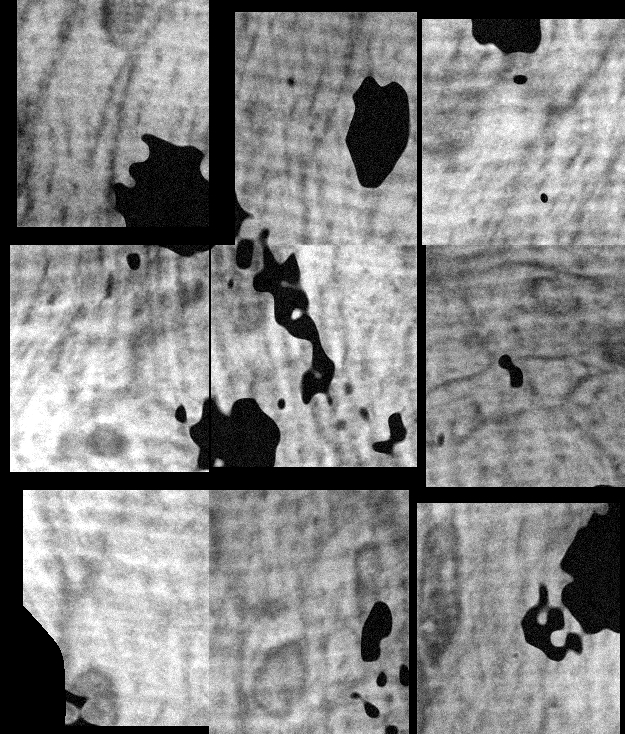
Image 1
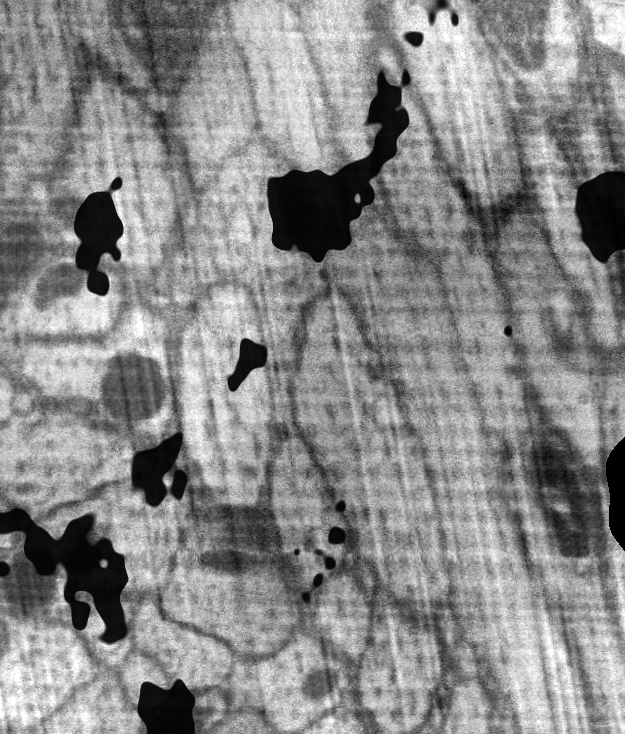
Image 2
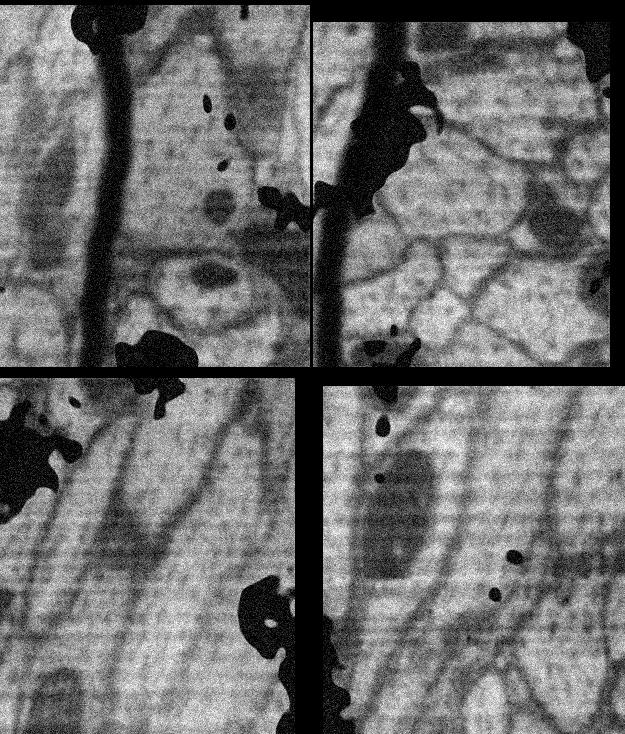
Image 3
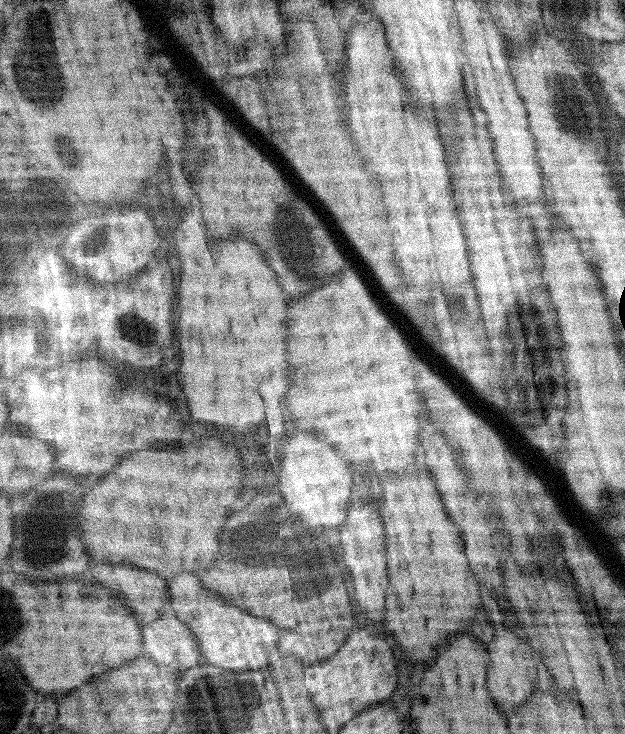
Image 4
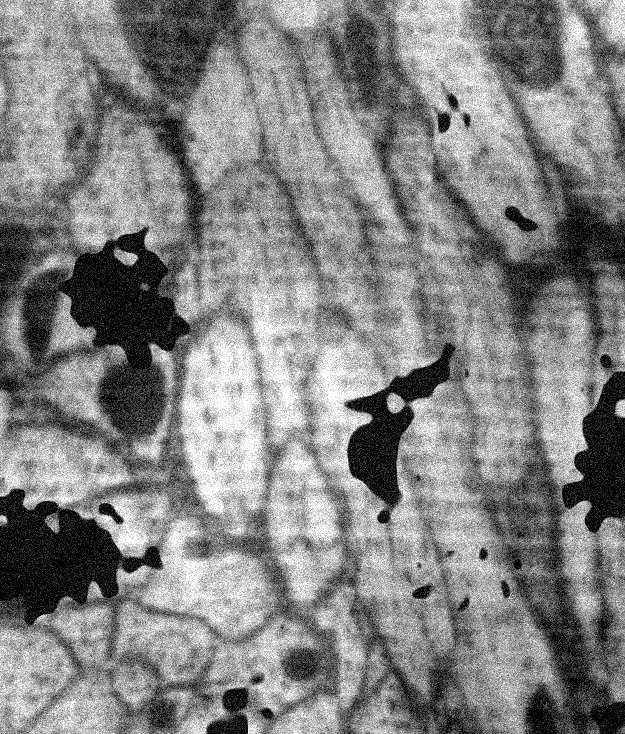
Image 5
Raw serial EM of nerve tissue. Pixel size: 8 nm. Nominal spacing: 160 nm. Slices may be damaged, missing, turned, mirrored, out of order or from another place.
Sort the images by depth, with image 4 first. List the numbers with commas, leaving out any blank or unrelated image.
4, 3, 2, 5, 1

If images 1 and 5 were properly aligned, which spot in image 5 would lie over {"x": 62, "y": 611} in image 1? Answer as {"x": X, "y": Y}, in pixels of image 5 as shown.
{"x": 561, "y": 630}

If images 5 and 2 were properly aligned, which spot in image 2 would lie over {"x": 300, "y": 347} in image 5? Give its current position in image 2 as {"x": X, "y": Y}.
{"x": 305, "y": 370}

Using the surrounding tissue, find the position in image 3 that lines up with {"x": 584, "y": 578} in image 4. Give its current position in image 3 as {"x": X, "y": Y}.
{"x": 403, "y": 602}

